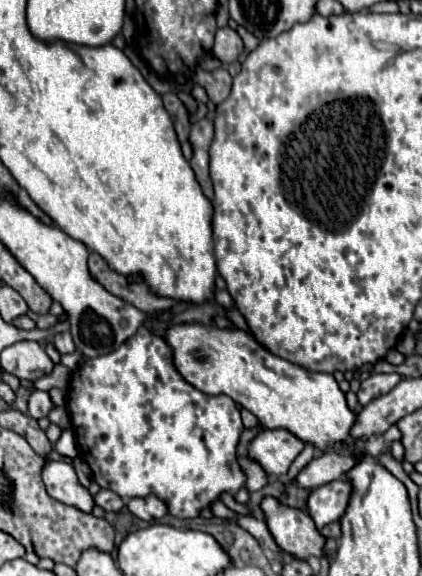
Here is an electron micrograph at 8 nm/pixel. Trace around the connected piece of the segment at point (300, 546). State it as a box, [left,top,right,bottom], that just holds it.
[262,498,326,560]

